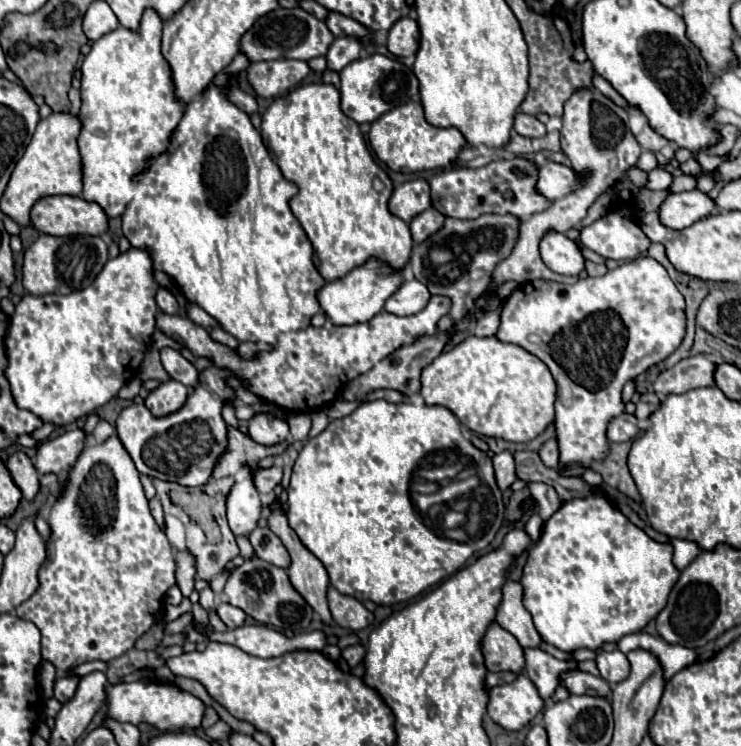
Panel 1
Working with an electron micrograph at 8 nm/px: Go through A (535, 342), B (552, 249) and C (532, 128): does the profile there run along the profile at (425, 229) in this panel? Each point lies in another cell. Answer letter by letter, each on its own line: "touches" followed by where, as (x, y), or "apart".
A: apart
B: apart
C: apart

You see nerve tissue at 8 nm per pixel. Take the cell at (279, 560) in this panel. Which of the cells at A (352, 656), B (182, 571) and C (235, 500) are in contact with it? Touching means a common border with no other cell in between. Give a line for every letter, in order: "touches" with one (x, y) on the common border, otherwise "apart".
A: apart
B: apart
C: touches (252, 530)

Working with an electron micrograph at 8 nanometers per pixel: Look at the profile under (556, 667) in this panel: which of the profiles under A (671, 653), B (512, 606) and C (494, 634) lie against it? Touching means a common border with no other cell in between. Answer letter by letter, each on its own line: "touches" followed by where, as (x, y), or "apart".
A: apart
B: touches (530, 647)
C: touches (524, 659)

